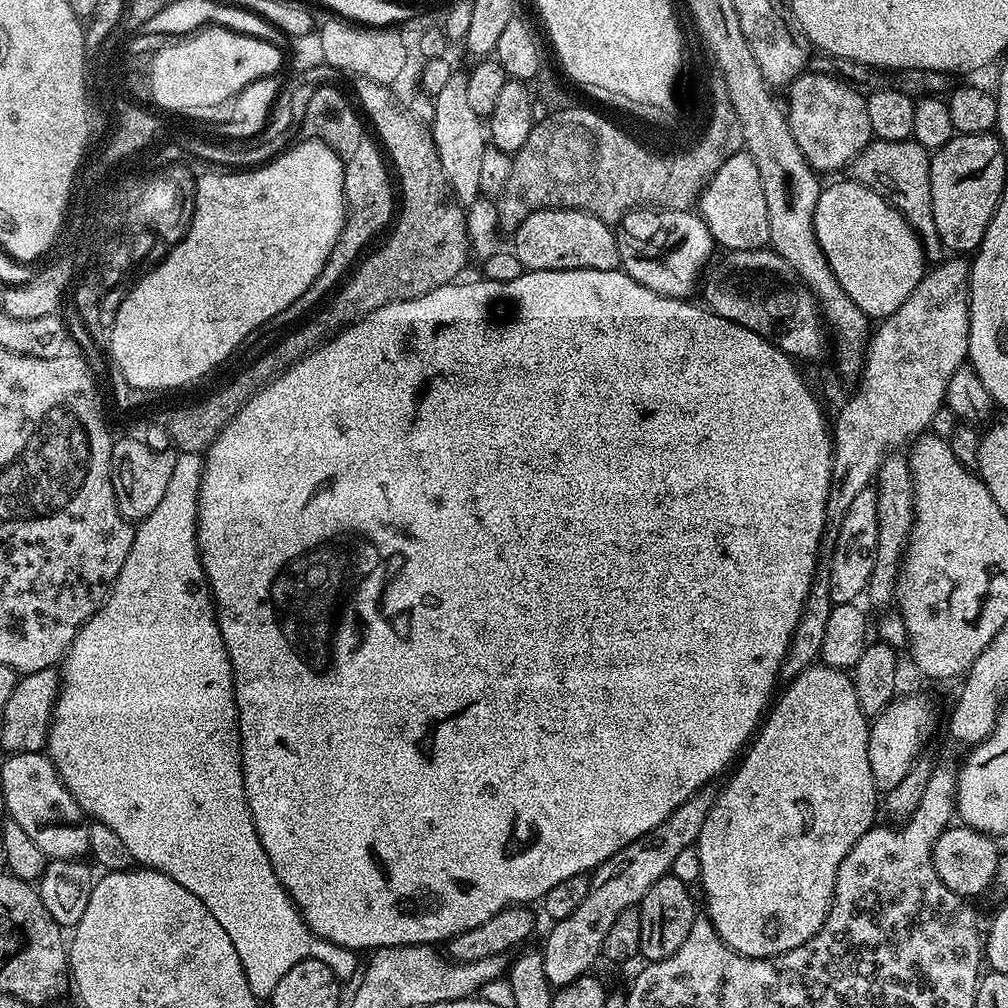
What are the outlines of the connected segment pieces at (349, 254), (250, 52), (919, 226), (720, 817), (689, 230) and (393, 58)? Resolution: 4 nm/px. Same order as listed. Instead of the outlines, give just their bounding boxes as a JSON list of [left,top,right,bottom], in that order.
[[274,134,394,329],[153,26,281,114],[850,138,946,262],[694,662,878,960],[615,208,714,297],[318,18,410,85]]

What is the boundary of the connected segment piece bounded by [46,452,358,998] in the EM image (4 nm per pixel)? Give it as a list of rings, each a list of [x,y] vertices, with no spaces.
[[[180,452],[174,462],[174,471],[170,474],[170,482],[166,486],[166,494],[162,494],[162,502],[158,502],[158,506],[154,506],[153,512],[135,525],[136,537],[130,546],[130,554],[126,554],[126,562],[122,562],[122,570],[118,574],[116,581],[112,583],[108,599],[105,600],[103,606],[78,630],[78,634],[73,638],[70,647],[68,647],[68,651],[64,653],[62,675],[60,677],[60,693],[56,699],[55,706],[52,708],[52,726],[48,730],[46,755],[52,760],[52,765],[54,765],[60,775],[60,781],[70,790],[70,794],[78,802],[78,806],[81,810],[91,817],[93,821],[110,826],[110,830],[114,830],[114,834],[118,834],[118,838],[122,838],[122,843],[126,845],[126,851],[132,856],[133,861],[135,861],[137,865],[152,868],[156,872],[166,874],[166,878],[174,878],[174,882],[178,882],[178,886],[186,886],[186,890],[190,890],[190,894],[194,894],[194,898],[198,898],[198,902],[202,902],[202,906],[206,906],[206,910],[210,910],[210,914],[214,914],[214,918],[218,921],[218,926],[222,926],[222,930],[226,930],[226,934],[230,934],[230,942],[234,942],[234,950],[238,950],[238,958],[242,962],[242,970],[246,970],[246,982],[250,986],[250,990],[257,998],[268,998],[271,997],[274,986],[278,986],[278,978],[282,978],[282,974],[286,974],[286,970],[290,970],[290,966],[298,966],[298,962],[302,962],[303,960],[317,960],[318,962],[322,962],[322,966],[330,966],[330,970],[335,974],[337,980],[347,982],[352,975],[354,975],[353,977],[357,975],[357,953],[351,948],[338,946],[326,938],[315,936],[315,934],[308,929],[306,922],[300,916],[300,911],[296,908],[296,903],[290,898],[288,891],[278,882],[278,878],[274,874],[274,868],[270,866],[270,858],[266,854],[266,850],[262,846],[262,842],[254,830],[254,822],[252,821],[252,815],[248,809],[248,799],[244,797],[244,775],[242,774],[242,762],[240,761],[240,731],[238,730],[238,722],[236,721],[236,695],[234,694],[234,686],[232,685],[232,667],[230,666],[228,651],[222,642],[222,634],[220,633],[220,627],[216,621],[216,606],[213,604],[211,595],[208,591],[208,579],[206,578],[204,567],[200,561],[200,547],[196,541],[198,494],[200,493],[200,483],[202,482],[203,473],[204,456],[201,455],[201,453]]]

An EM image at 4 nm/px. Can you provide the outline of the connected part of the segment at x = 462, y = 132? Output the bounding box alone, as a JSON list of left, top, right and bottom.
[430,70,490,206]

